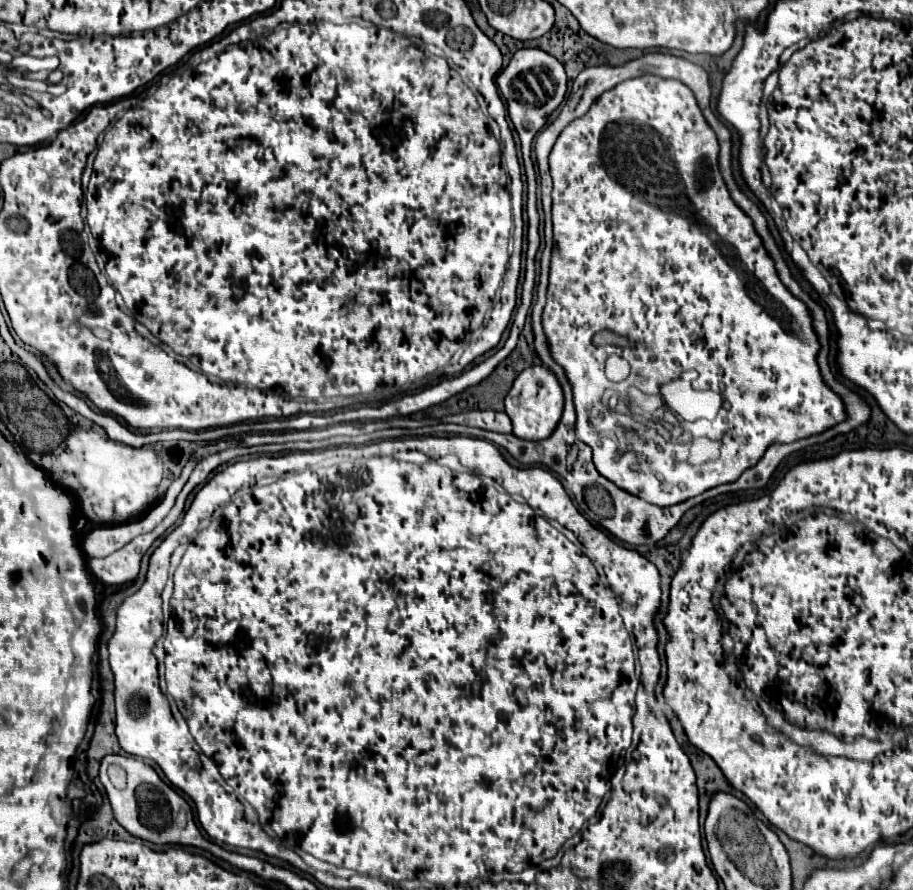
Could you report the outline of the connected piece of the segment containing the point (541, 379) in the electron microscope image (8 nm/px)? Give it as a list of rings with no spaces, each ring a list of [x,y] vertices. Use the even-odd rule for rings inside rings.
[[[544,364],[524,368],[514,380],[514,386],[506,396],[506,414],[512,418],[512,424],[514,424],[512,434],[516,434],[518,438],[526,438],[526,440],[548,438],[554,432],[556,424],[560,422],[562,408],[564,408],[562,386],[556,374]]]

